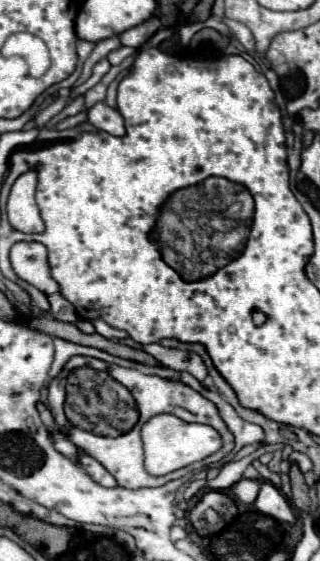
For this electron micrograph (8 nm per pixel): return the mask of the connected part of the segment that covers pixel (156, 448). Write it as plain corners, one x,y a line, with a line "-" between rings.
157,415
143,425
145,469
149,475
167,475
191,463
197,463
223,447
221,435
203,423
187,423
175,415

